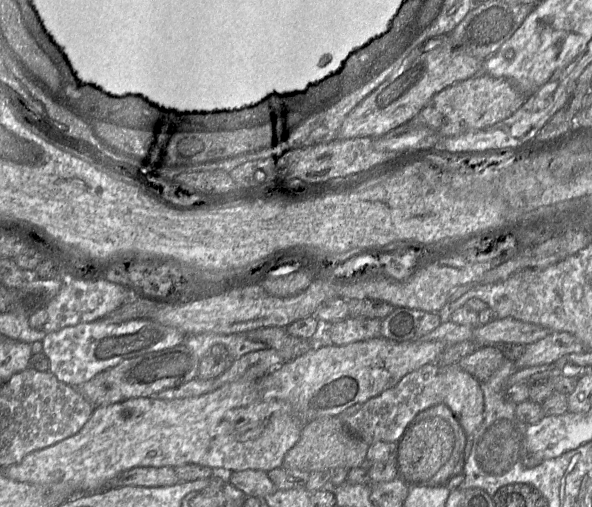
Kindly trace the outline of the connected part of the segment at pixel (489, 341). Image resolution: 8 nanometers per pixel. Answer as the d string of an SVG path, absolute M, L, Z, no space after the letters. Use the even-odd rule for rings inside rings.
M507 317L476 326L473 341L479 346L497 346L505 343L529 345L551 333L553 332L540 325Z

